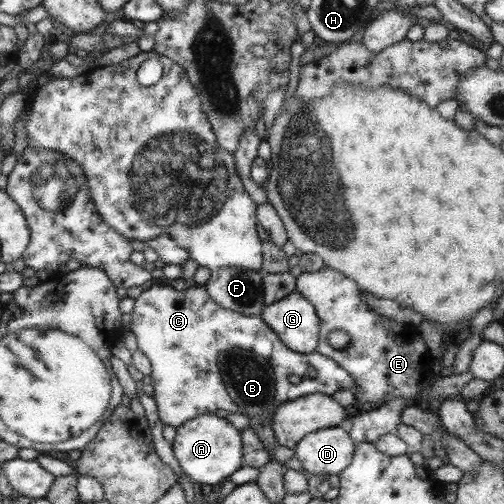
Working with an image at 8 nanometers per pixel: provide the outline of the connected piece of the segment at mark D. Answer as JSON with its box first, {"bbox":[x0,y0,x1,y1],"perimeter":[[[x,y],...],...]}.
{"bbox":[292,427,353,476],"perimeter":[[[331,427],[307,434],[292,450],[305,475],[338,476],[350,465],[353,448],[347,432]]]}

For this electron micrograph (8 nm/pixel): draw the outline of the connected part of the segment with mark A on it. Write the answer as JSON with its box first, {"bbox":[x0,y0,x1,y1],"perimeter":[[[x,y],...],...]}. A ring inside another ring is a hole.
{"bbox":[170,413,241,487],"perimeter":[[[213,413],[190,418],[181,426],[177,426],[175,438],[170,446],[179,468],[192,483],[217,487],[221,484],[221,480],[225,480],[229,474],[233,474],[241,466],[239,432]]]}

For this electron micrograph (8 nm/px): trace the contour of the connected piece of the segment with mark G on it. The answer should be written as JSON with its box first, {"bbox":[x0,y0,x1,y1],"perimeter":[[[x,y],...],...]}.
{"bbox":[259,290,321,354],"perimeter":[[[293,290],[277,302],[265,305],[259,315],[291,350],[309,354],[317,349],[321,322],[314,305],[298,292]]]}

